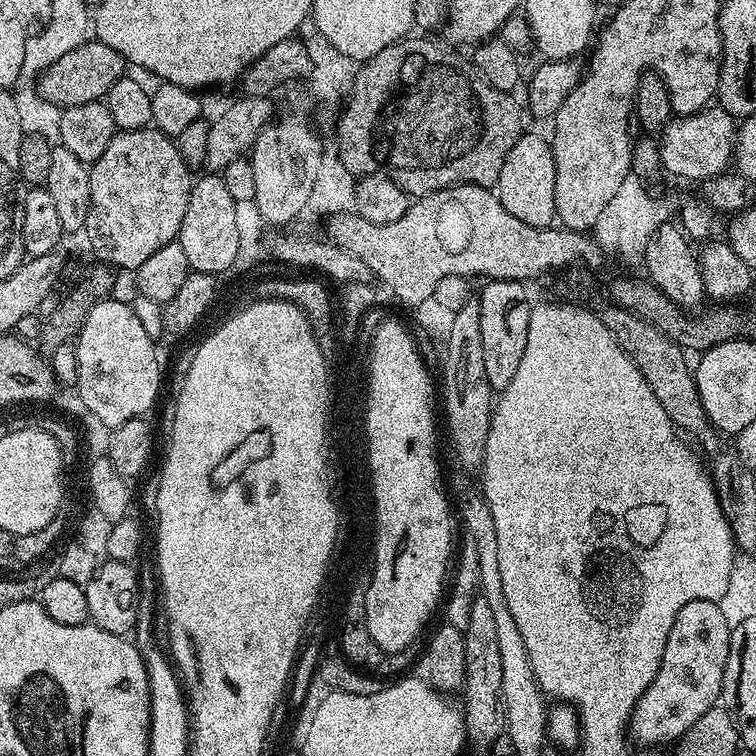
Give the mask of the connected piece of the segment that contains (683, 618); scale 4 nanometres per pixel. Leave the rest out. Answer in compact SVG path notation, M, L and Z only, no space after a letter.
M699 600L686 602L682 610L678 610L678 618L674 618L674 626L670 626L670 638L666 638L666 650L662 654L660 669L655 678L650 682L646 694L634 706L632 719L628 721L628 732L631 739L637 740L640 746L671 745L706 714L706 710L717 707L724 691L724 671L726 658L730 650L732 628L728 616L720 609L721 605L715 600Z

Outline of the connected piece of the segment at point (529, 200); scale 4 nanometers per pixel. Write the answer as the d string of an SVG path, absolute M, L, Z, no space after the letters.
M521 134L518 142L506 154L506 162L502 162L502 174L498 174L494 185L496 197L526 226L535 228L549 227L556 220L554 206L554 154L552 145L540 136Z

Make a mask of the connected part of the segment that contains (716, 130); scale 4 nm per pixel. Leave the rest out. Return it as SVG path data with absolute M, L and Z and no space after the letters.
M719 106L673 118L662 133L664 141L660 144L660 160L670 175L681 176L684 180L703 182L714 176L723 176L734 160L737 131L737 121Z

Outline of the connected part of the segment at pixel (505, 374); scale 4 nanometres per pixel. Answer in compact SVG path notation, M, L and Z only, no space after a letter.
M488 280L485 285L478 292L482 310L482 362L486 362L486 382L490 382L493 393L499 394L510 386L518 362L522 362L534 300L528 297L529 285L522 280Z

